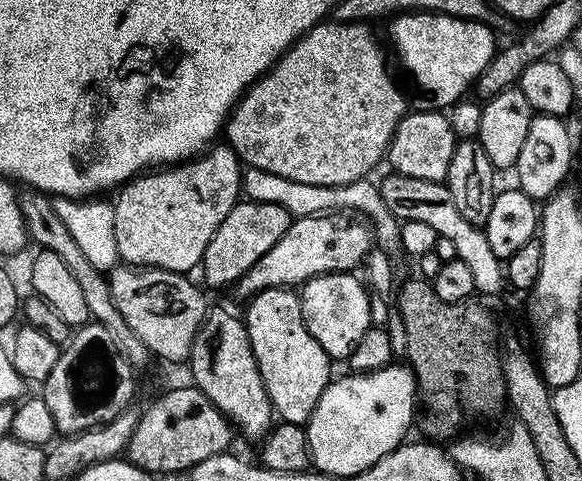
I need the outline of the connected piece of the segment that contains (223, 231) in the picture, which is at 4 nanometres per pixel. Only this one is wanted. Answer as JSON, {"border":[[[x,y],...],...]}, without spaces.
{"border":[[[241,200],[237,202],[221,222],[221,227],[205,248],[205,256],[201,263],[201,271],[205,276],[207,285],[221,288],[229,284],[238,283],[245,274],[265,254],[281,240],[281,236],[288,231],[293,221],[293,216],[287,209],[277,204],[252,202]]]}

